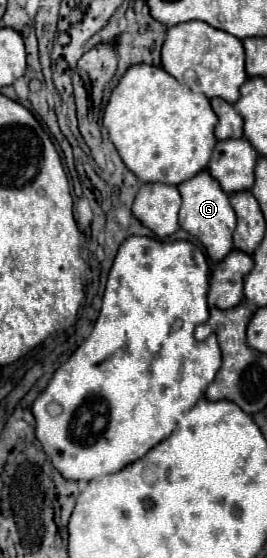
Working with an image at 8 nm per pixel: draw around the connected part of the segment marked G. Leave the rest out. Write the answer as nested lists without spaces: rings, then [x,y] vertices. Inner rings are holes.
[[[201,171],[195,177],[183,181],[179,185],[179,193],[183,197],[183,205],[179,211],[179,225],[193,237],[197,237],[205,249],[207,255],[217,263],[221,261],[231,249],[233,249],[233,231],[235,231],[235,211],[229,205],[229,195],[221,189],[217,181],[209,175],[209,171]]]

